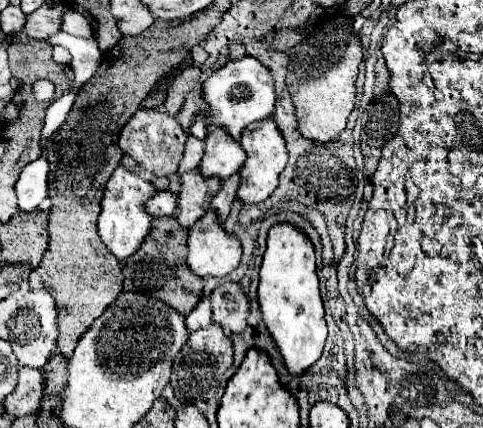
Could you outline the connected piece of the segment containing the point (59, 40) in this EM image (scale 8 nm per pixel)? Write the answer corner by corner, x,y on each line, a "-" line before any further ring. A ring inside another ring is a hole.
60,33
52,39
48,39
50,43
54,45
64,45
70,53
72,53
72,69
76,73
76,79
74,79
74,85
72,85
72,91
78,93
80,85
84,81
88,81
88,77
92,77
98,69
98,63
102,61
102,55
98,51
98,45
94,39
80,39
80,37
74,37
74,35
68,35
68,33

